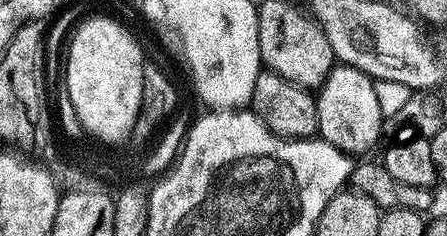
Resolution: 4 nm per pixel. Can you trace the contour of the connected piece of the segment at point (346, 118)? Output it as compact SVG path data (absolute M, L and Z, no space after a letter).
M336 66L328 74L316 96L318 102L318 136L349 156L362 154L383 139L384 119L377 101L374 80L358 69Z

